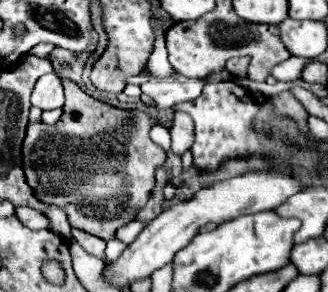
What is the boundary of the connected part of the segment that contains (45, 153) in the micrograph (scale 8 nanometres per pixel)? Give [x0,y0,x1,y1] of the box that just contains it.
[22,83,174,241]

